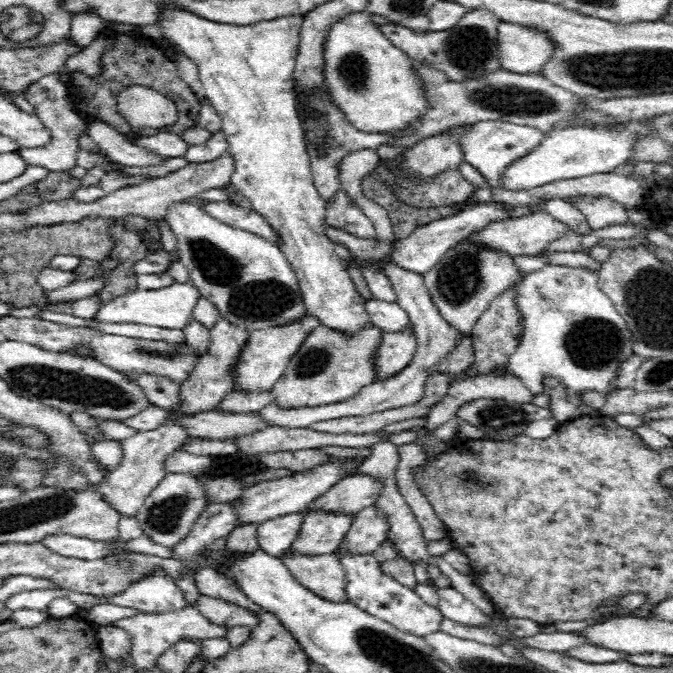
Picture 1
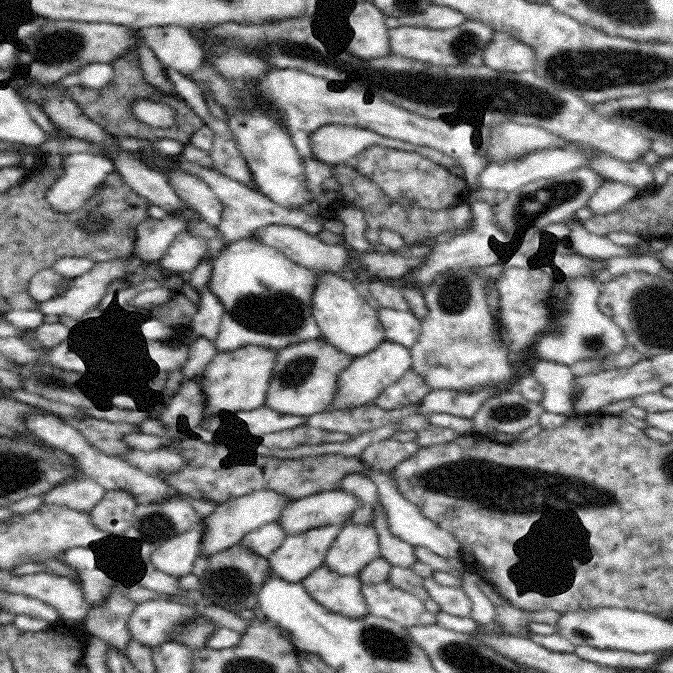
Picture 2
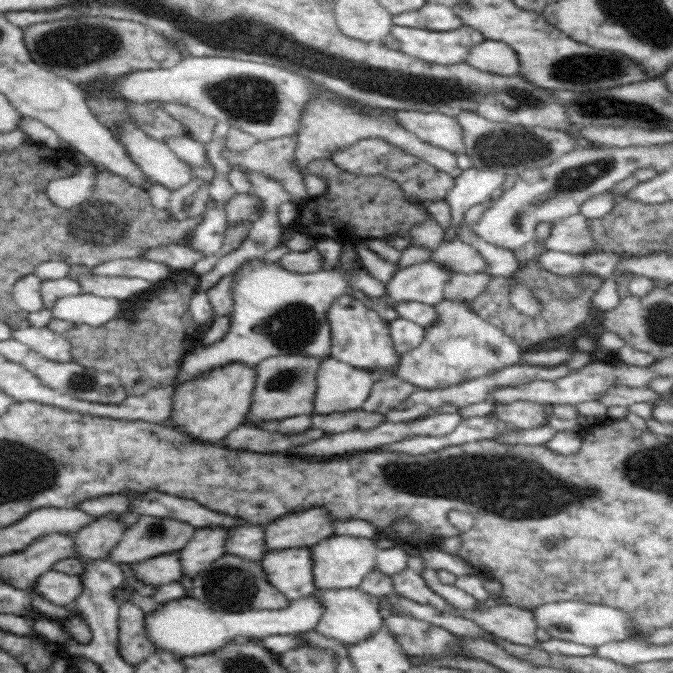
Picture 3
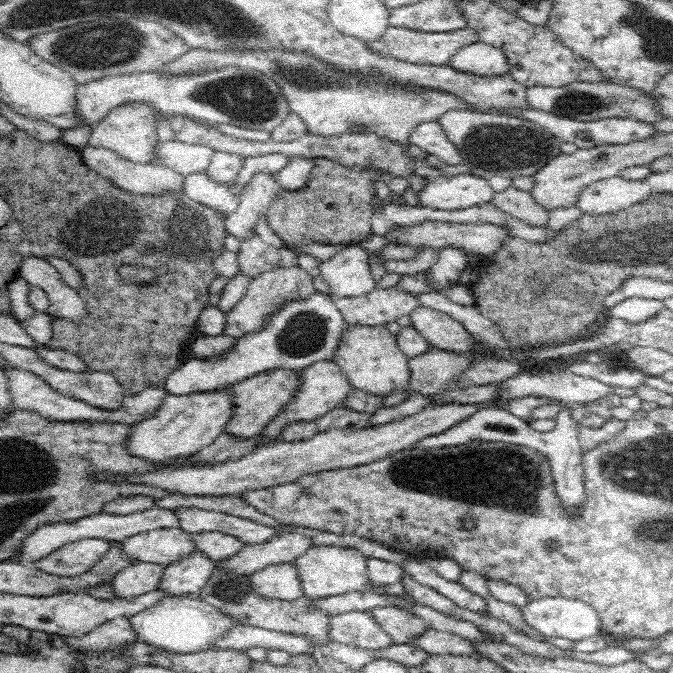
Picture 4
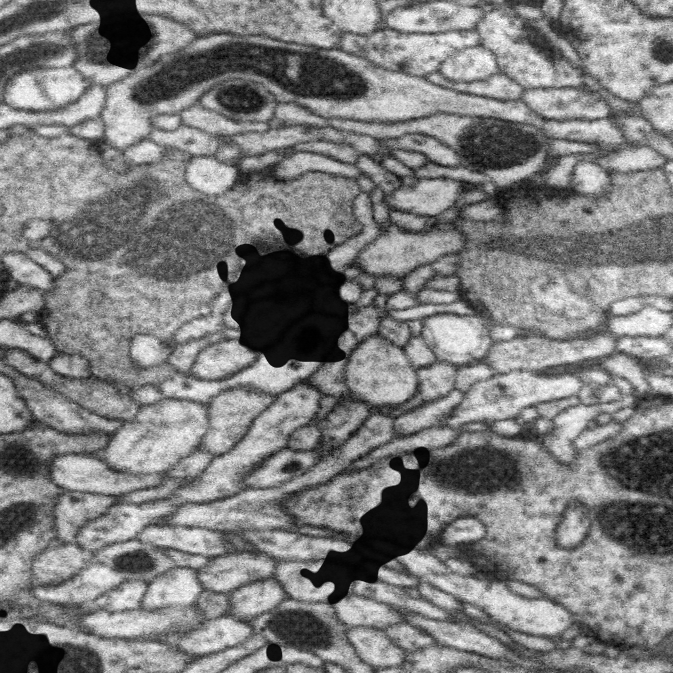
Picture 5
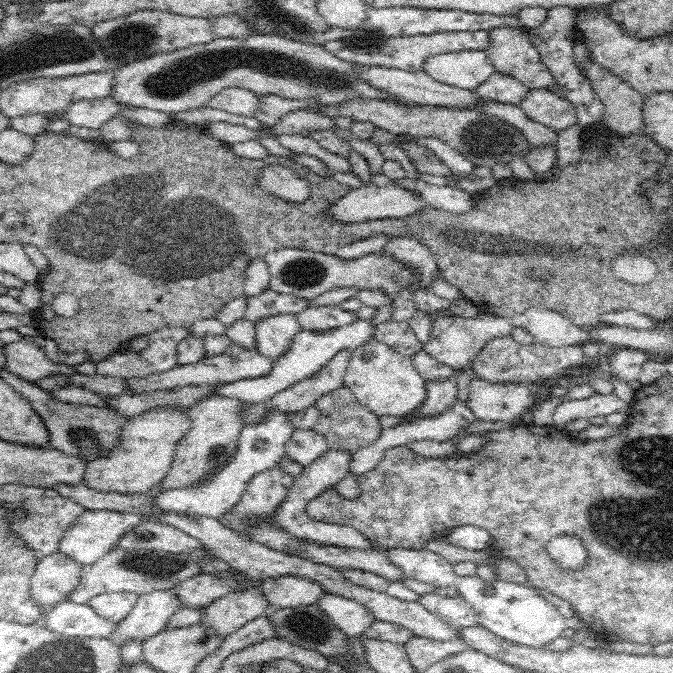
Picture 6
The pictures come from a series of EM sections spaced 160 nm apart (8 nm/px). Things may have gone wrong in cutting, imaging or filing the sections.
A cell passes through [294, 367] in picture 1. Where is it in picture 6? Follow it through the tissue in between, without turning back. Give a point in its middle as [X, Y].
[216, 423]

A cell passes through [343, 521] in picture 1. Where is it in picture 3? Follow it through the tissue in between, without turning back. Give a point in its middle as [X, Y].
[291, 571]

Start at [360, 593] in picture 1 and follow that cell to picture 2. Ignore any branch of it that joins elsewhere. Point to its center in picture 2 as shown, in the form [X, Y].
[387, 601]

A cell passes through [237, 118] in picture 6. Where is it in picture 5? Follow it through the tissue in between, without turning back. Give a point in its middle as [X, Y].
[197, 117]

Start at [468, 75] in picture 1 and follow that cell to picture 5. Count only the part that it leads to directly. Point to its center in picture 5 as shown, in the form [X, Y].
[420, 54]

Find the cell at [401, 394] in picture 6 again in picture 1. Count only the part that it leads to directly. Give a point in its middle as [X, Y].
[247, 71]

